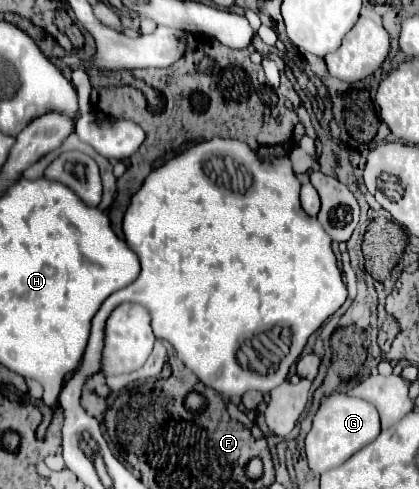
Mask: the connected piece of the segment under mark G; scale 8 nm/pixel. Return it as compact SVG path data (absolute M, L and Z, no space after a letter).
M334 393L320 403L312 419L312 429L306 435L308 467L316 473L324 473L332 467L338 467L358 449L362 449L374 437L378 437L378 433L380 433L380 417L372 403L364 399L348 397L344 393Z

